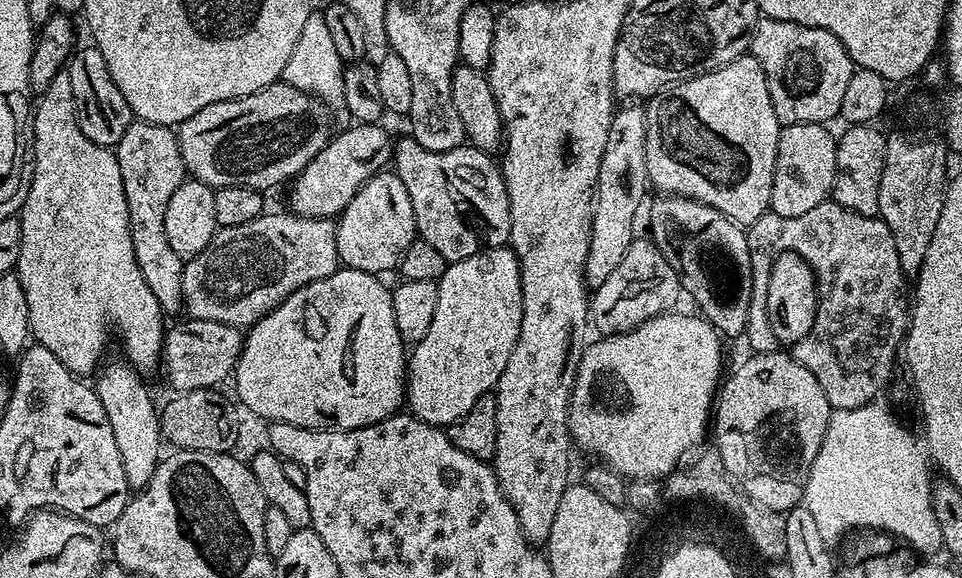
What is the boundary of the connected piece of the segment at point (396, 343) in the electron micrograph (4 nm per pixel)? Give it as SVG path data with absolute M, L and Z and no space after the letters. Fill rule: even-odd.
M339 267L330 278L322 278L318 282L310 282L297 292L292 292L273 310L266 313L257 324L247 329L244 338L244 349L240 360L236 363L234 381L236 392L240 395L239 403L249 408L256 416L261 416L264 422L277 424L293 424L303 428L318 428L321 430L343 430L345 428L365 428L371 424L382 422L386 418L397 415L406 400L406 345L398 334L398 322L394 322L394 306L389 285L384 285L379 275Z

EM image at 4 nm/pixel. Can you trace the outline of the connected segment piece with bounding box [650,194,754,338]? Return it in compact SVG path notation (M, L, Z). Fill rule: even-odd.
M667 194L661 195L656 199L660 200L656 200L652 204L652 233L650 233L652 243L668 259L670 266L674 266L674 270L680 273L680 283L683 291L687 295L688 292L692 295L693 302L700 307L697 308L699 315L711 322L721 337L743 337L748 330L748 318L754 312L754 308L752 308L754 285L752 283L752 267L750 266L747 231L741 225L734 223L728 216L724 216L718 210L714 210L714 206L706 206L697 200L687 200L685 196L669 196ZM710 254L720 256L720 260L724 260L724 264L730 265L728 276L732 279L734 290L732 292L732 300L728 300L728 304L719 304L712 284L708 284L708 276L704 272L704 259Z

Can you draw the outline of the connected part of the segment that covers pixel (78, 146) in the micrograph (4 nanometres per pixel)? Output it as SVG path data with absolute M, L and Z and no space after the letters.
M62 71L56 75L46 86L46 90L39 93L38 99L34 104L32 114L32 181L30 190L24 199L24 205L19 210L20 225L22 226L22 242L18 250L18 262L15 266L15 274L22 282L22 290L26 290L26 306L30 310L31 335L35 343L40 344L54 358L62 362L71 372L76 373L81 378L88 378L101 367L105 359L104 347L108 344L108 331L116 328L116 336L120 339L120 344L124 347L127 363L141 373L148 374L152 367L157 367L164 351L164 333L166 331L165 313L160 311L158 298L150 294L150 286L146 286L146 278L142 278L142 270L138 268L138 262L134 256L134 242L132 241L132 231L130 230L130 214L126 206L126 190L122 186L122 170L118 166L118 158L112 148L104 148L101 144L90 142L86 134L76 121L76 103L74 102L74 89L70 86L70 78L67 71Z

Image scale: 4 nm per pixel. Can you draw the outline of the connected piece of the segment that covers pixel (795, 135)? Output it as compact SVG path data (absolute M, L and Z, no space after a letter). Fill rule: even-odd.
M785 124L781 127L770 205L774 214L782 218L798 218L798 214L814 210L814 206L831 197L836 177L837 137L831 136L826 129L824 124Z

